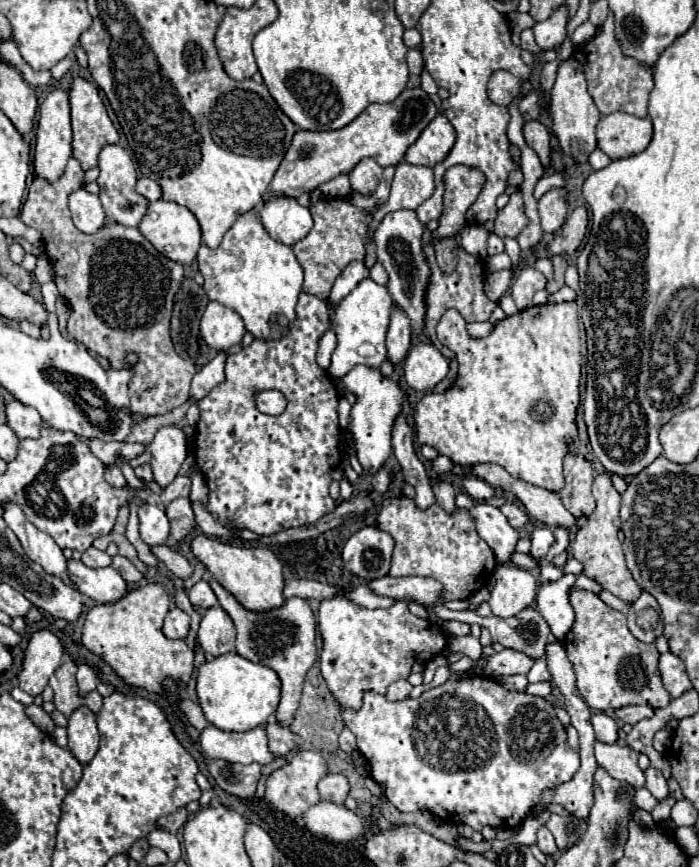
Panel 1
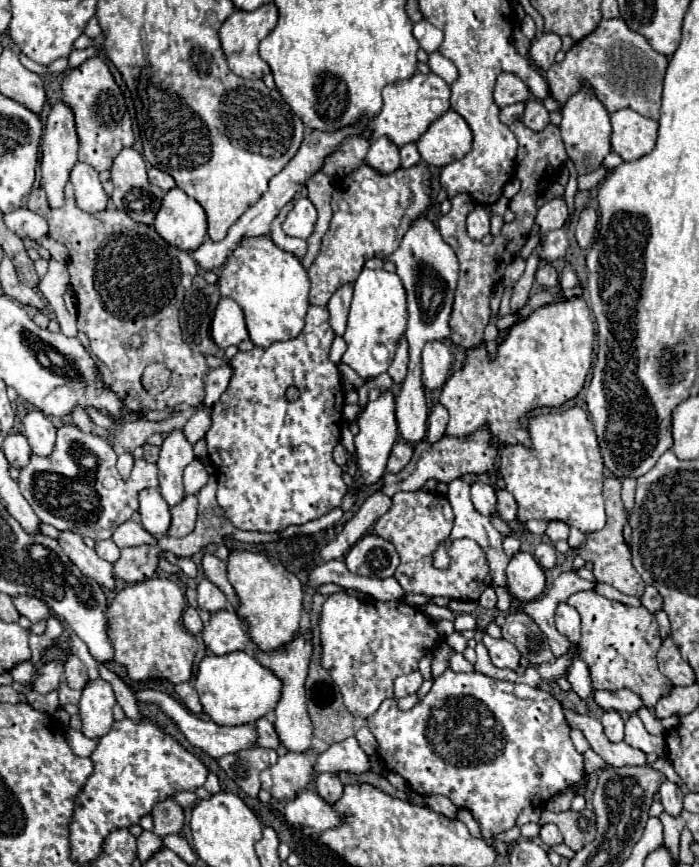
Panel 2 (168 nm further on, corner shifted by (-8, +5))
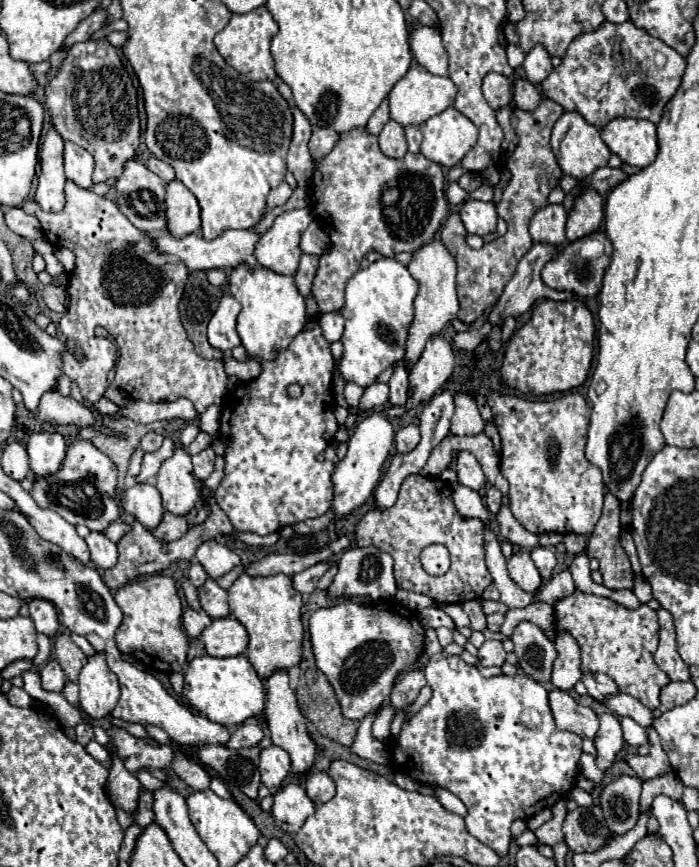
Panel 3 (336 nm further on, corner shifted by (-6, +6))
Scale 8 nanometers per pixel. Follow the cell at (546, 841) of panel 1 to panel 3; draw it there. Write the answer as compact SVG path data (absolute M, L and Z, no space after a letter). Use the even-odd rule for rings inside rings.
M559 799L558 803L555 804L556 805L552 807L554 817L552 817L548 823L540 825L540 827L534 831L536 839L538 839L540 843L544 843L544 845L556 845L556 843L560 843L560 841L564 839L562 823L564 823L564 817L566 817L566 801Z

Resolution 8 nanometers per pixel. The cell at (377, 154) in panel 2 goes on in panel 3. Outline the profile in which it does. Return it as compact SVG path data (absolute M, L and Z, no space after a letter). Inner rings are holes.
M388 121L384 125L384 129L380 131L380 149L394 159L400 159L406 155L408 145L406 145L406 137L404 137L404 127L396 121Z

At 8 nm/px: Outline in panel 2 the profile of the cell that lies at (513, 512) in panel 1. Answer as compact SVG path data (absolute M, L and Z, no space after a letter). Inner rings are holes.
M498 490L498 516L504 522L512 522L518 518L518 504L508 490Z

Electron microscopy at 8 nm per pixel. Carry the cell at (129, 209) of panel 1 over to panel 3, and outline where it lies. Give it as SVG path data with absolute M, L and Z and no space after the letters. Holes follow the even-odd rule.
M130 159L124 167L124 173L116 181L118 191L118 207L120 211L130 219L134 227L138 227L144 233L152 231L168 231L166 225L166 205L164 205L164 191L166 181L160 179L156 173L152 173L146 165L142 165L136 159Z

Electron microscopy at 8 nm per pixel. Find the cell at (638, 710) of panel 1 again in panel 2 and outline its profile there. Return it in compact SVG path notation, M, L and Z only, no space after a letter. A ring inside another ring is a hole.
M626 688L616 690L616 692L598 690L598 692L594 692L594 700L604 710L616 710L616 712L628 712L628 714L636 714L640 708L644 708L642 698Z

